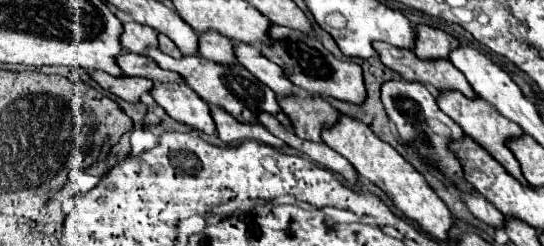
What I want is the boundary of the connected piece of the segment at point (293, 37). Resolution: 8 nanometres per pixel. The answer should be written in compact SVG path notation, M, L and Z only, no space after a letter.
M270 26L270 38L274 40L272 46L262 46L262 54L272 60L274 64L278 64L284 74L292 80L294 86L306 90L308 94L326 94L332 98L338 98L342 102L350 102L350 104L364 104L366 100L366 86L364 86L364 78L362 78L362 68L356 62L342 62L338 58L334 58L320 40L316 40L314 36L308 36L304 32L292 30L292 28L284 28L284 26Z

